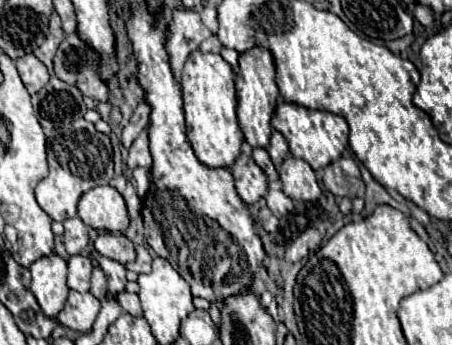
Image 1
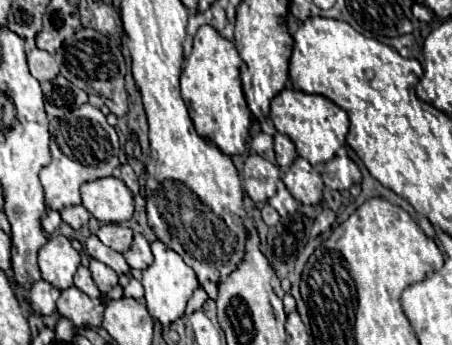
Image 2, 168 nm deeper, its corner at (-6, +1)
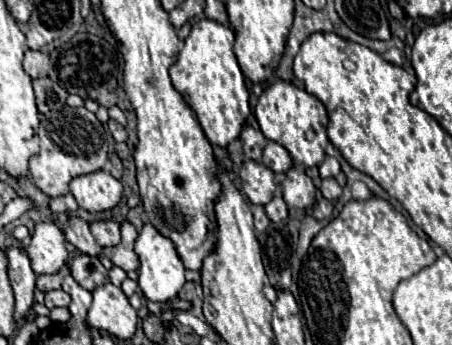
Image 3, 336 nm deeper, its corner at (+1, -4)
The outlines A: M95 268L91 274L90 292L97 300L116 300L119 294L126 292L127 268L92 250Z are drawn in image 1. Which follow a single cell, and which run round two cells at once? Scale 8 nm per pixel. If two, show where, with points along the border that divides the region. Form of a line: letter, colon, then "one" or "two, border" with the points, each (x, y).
A: two, border (96, 263), (105, 275), (107, 297)

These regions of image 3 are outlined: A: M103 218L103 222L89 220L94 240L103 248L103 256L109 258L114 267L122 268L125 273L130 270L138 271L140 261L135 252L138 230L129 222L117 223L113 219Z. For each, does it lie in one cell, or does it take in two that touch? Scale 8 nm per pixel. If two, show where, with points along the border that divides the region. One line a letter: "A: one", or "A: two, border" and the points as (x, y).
A: two, border (120, 223), (120, 242), (103, 248)

